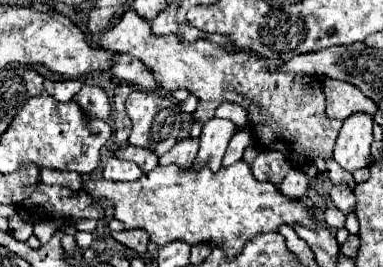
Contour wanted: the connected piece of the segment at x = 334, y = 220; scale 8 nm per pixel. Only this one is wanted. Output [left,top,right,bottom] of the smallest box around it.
[324,210,346,229]

